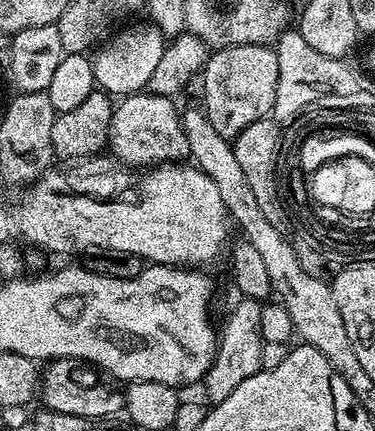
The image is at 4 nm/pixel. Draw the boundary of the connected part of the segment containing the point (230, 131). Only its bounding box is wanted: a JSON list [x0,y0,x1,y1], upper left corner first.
[200,45,279,139]

